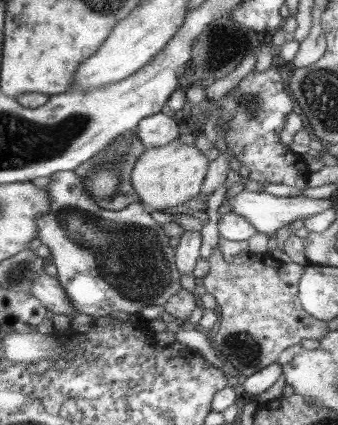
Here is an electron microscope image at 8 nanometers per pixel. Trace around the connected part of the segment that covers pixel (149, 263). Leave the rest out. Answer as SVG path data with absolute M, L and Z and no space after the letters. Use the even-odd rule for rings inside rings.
M75 171L55 172L51 183L45 187L50 196L50 211L38 216L39 238L48 246L57 267L57 280L65 289L75 307L75 312L92 317L111 316L115 312L139 314L145 306L161 306L180 289L180 272L175 264L175 249L161 224L153 219L140 202L130 203L122 210L99 207L83 188Z

